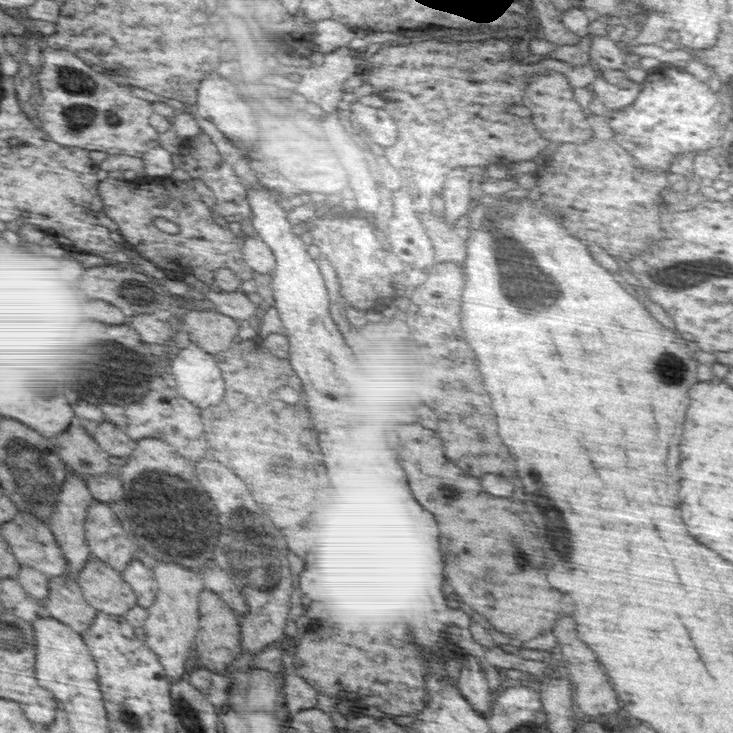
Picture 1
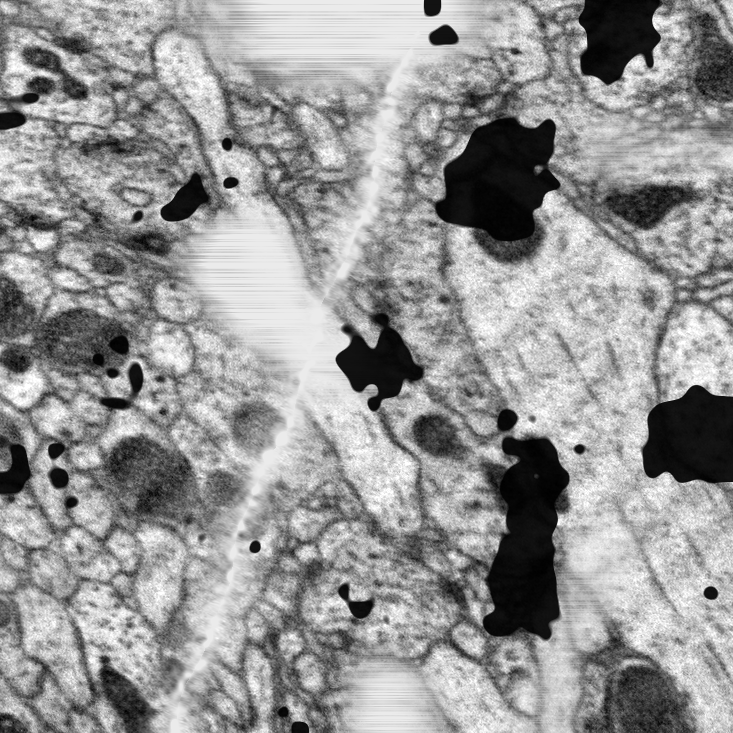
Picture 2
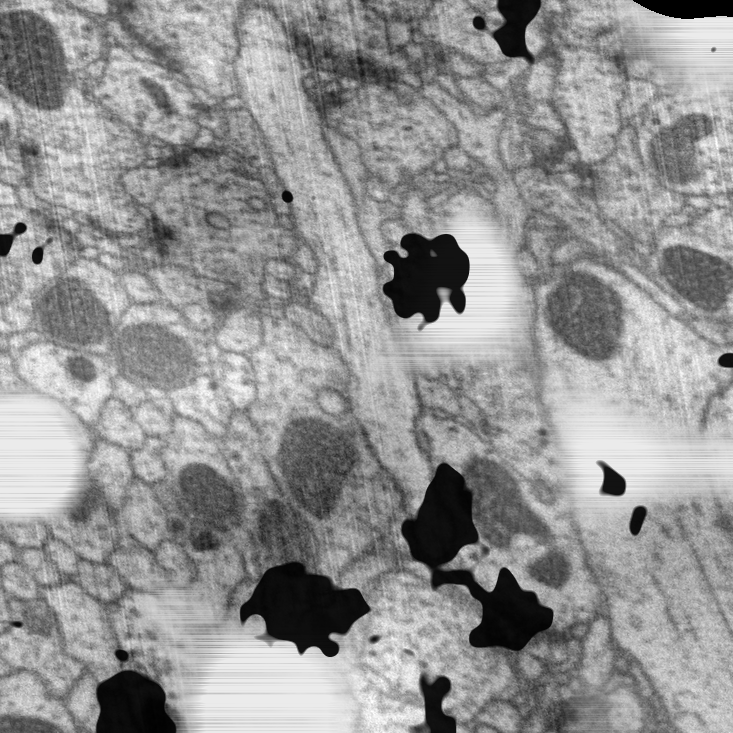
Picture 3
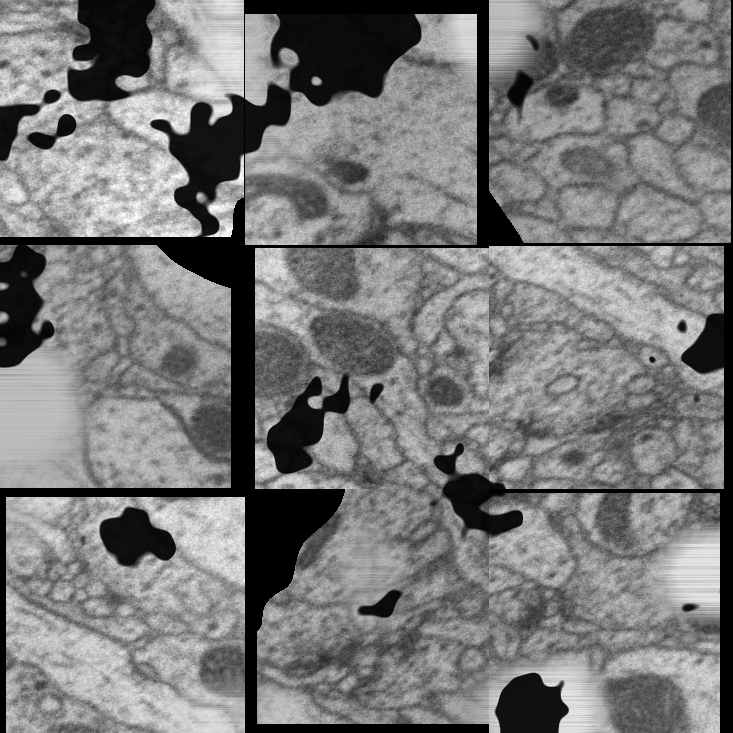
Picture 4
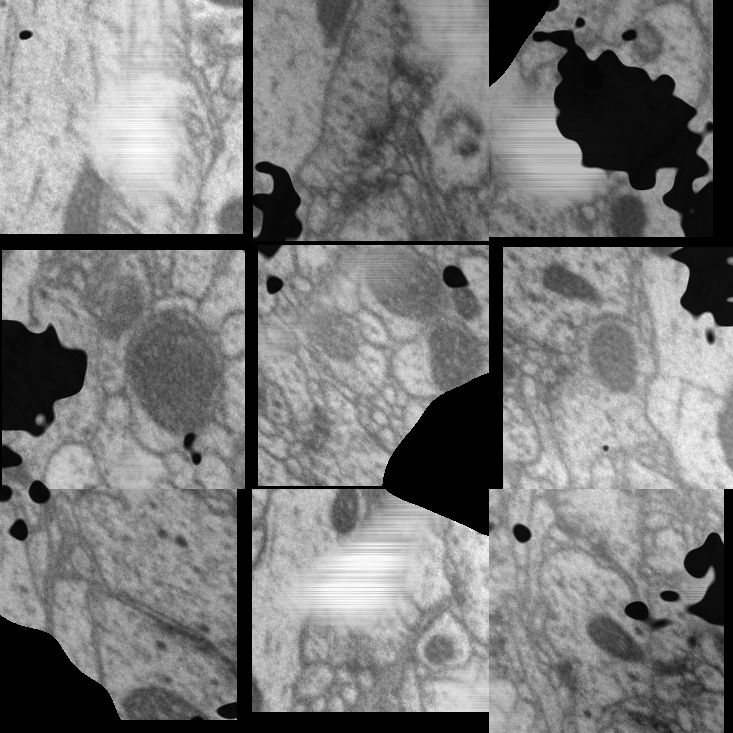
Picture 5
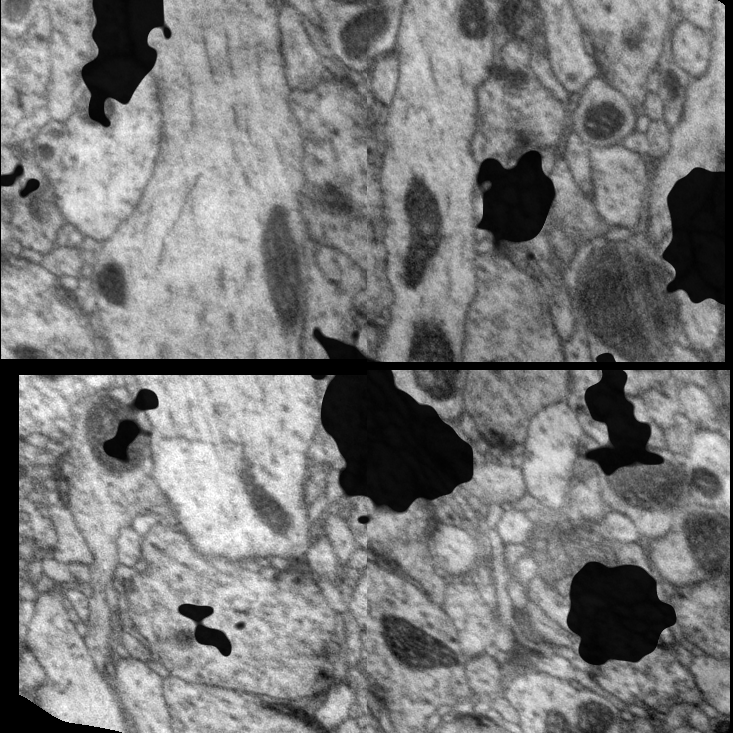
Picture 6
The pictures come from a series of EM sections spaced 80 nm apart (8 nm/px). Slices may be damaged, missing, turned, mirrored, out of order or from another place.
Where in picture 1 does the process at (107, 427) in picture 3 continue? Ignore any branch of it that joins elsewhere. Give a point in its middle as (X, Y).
(80, 452)

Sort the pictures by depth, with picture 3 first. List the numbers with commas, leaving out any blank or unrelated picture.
3, 4, 2, 1, 5, 6

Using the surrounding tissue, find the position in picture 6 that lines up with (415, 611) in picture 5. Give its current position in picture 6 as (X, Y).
(568, 93)

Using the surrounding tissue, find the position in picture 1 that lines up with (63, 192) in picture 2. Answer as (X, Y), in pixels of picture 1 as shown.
(95, 218)

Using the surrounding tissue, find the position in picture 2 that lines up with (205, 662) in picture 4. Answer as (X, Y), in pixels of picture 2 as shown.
(419, 411)

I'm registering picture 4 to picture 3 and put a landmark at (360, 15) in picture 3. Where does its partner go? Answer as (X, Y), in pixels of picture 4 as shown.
(316, 612)

